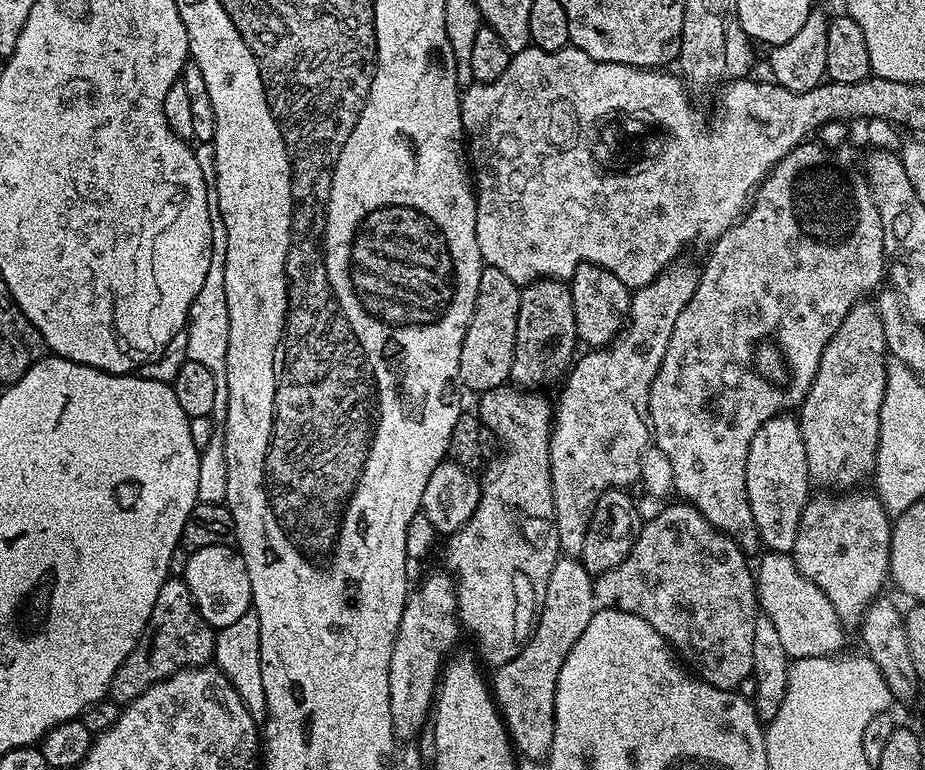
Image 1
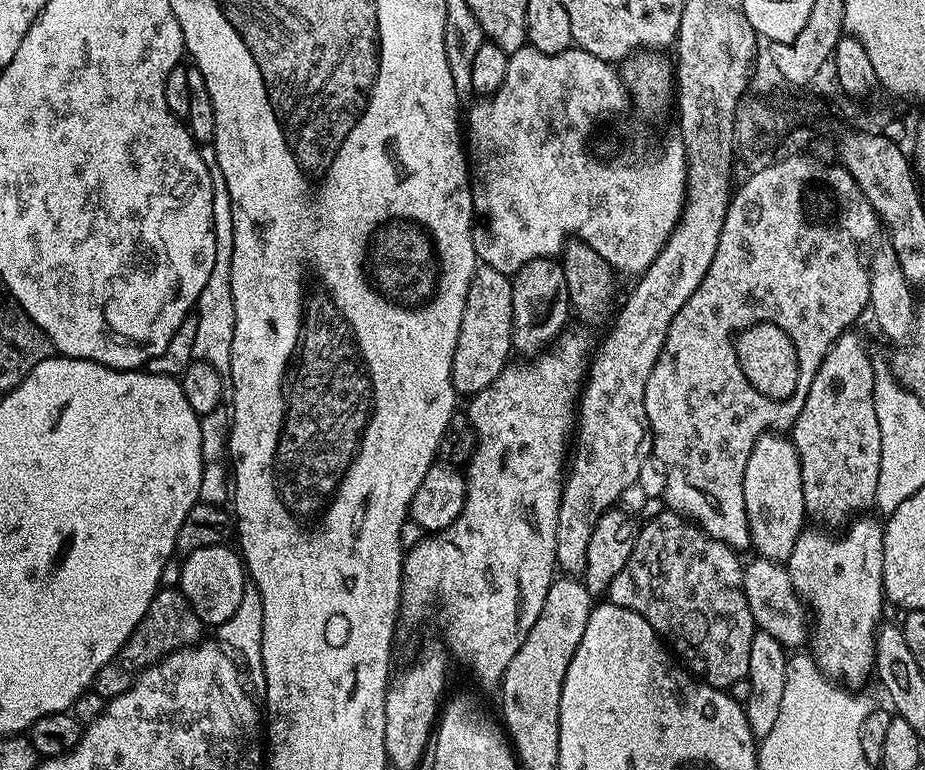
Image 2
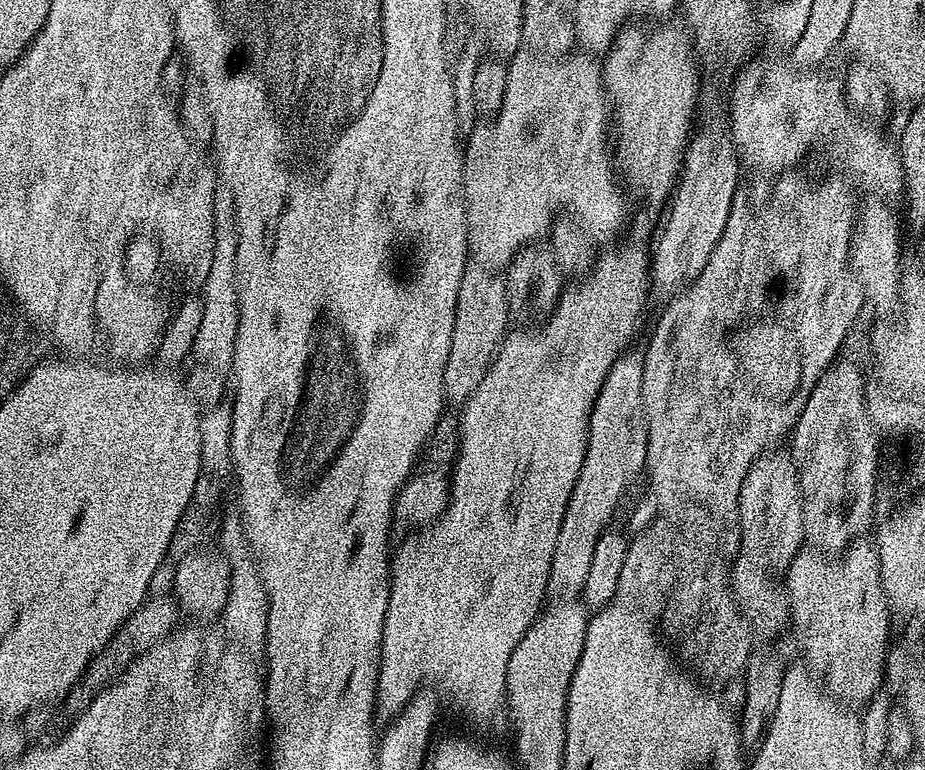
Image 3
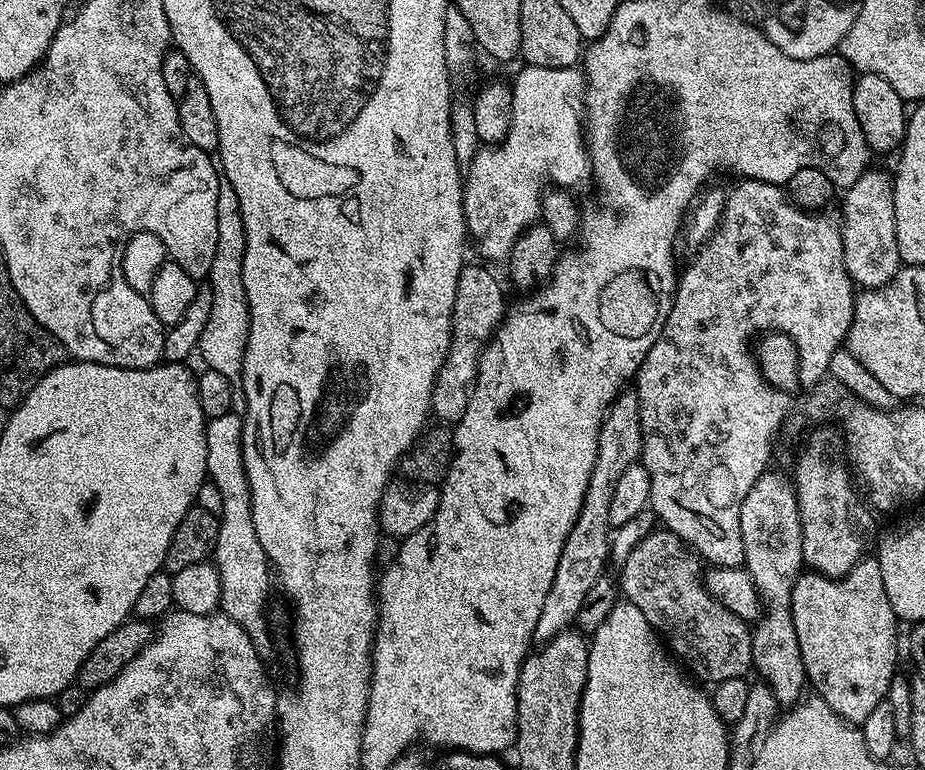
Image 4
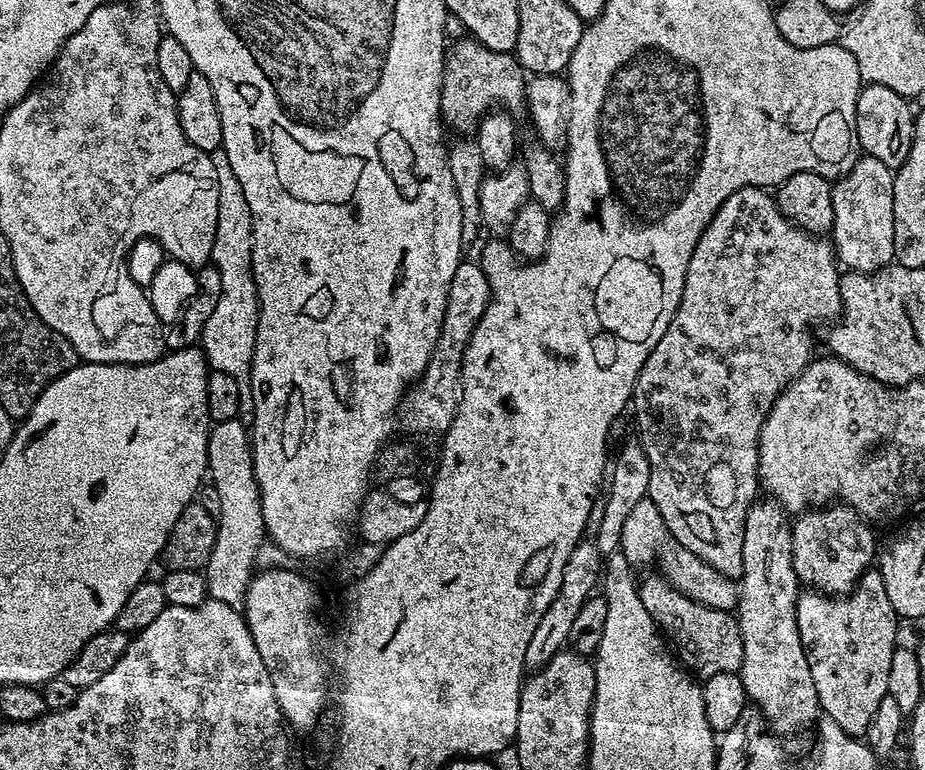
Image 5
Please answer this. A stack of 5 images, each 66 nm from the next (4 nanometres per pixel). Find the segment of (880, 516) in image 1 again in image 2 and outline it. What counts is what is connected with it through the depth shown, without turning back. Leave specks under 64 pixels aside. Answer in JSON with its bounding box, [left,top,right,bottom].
[786,518,886,690]

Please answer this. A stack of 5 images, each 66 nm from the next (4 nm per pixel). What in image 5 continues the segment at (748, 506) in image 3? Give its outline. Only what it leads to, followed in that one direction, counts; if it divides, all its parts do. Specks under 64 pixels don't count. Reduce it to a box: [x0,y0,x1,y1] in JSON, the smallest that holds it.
[738,500,820,736]

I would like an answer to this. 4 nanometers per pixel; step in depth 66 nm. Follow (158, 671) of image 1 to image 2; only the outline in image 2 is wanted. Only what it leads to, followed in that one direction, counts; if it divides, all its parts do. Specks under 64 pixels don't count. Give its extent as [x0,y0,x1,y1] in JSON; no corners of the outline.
[94,587,202,701]

